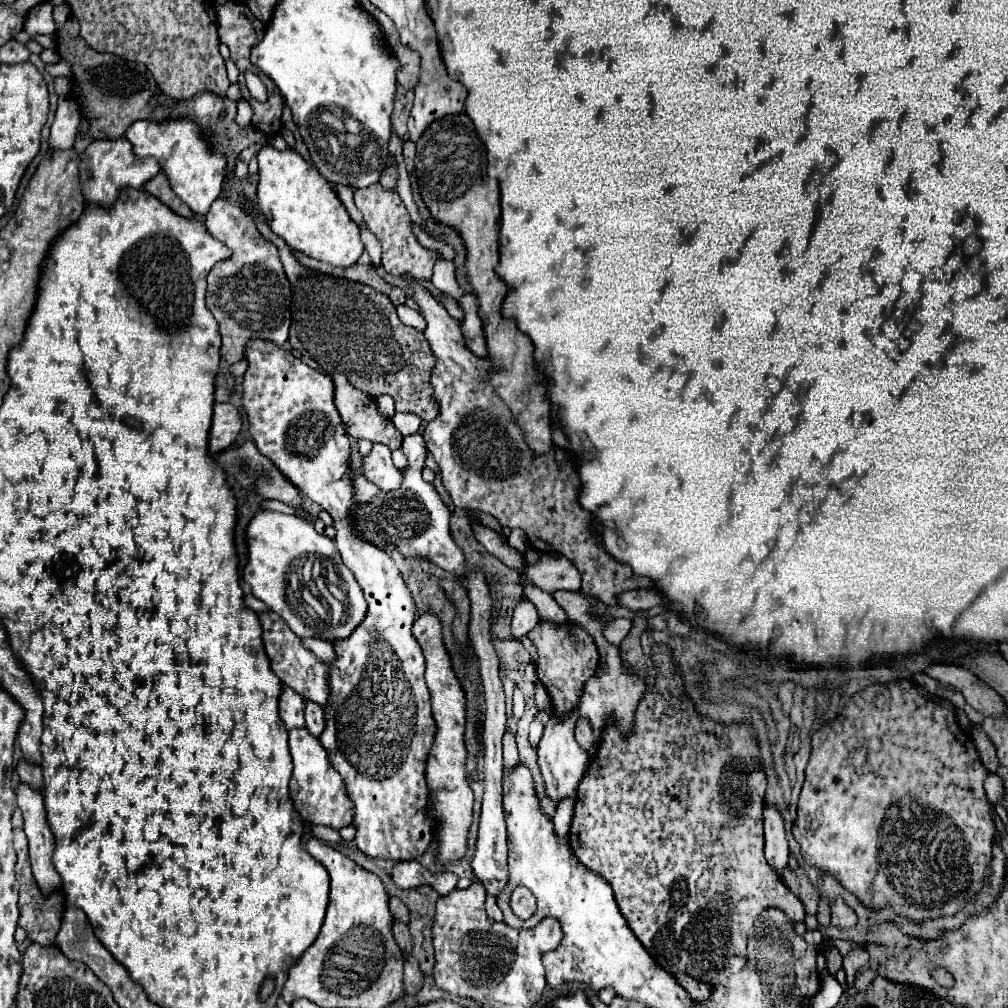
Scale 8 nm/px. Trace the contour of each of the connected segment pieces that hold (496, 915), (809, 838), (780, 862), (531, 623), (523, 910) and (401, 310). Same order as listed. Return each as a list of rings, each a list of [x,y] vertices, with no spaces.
[[[487,896],[487,900],[485,900],[485,910],[487,910],[487,914],[493,918],[493,920],[497,920],[497,922],[503,922],[503,912],[499,910],[499,906],[497,906],[497,902],[495,902],[495,896]]]
[[[899,678],[891,680],[887,684],[873,684],[867,690],[859,692],[849,700],[843,714],[823,726],[817,734],[811,736],[811,760],[805,770],[805,784],[799,796],[797,804],[797,820],[793,824],[793,836],[801,846],[801,854],[805,862],[815,866],[817,870],[823,870],[823,874],[833,876],[839,884],[843,884],[845,890],[849,890],[853,896],[859,898],[859,902],[869,910],[883,910],[893,908],[897,916],[907,918],[915,924],[921,924],[925,920],[953,916],[961,912],[963,908],[971,906],[971,900],[989,886],[991,876],[991,848],[997,836],[997,826],[993,818],[993,806],[985,796],[983,782],[989,776],[989,770],[979,760],[977,748],[973,744],[971,734],[961,732],[961,742],[957,740],[953,730],[961,730],[955,716],[955,706],[949,700],[943,700],[939,696],[931,696],[925,688],[917,686],[911,678]]]
[[[765,806],[763,820],[765,820],[765,858],[769,866],[781,876],[783,870],[789,866],[789,850],[785,840],[783,818],[773,806]]]
[[[523,600],[523,602],[515,608],[515,612],[513,612],[511,634],[513,634],[515,640],[521,640],[521,638],[527,636],[537,624],[539,624],[537,608],[535,608],[529,600]]]
[[[519,886],[511,894],[511,908],[519,918],[527,920],[535,913],[536,899],[533,898],[531,892],[527,892],[525,886]]]
[[[401,304],[401,306],[397,306],[397,314],[399,314],[399,320],[401,320],[403,324],[409,324],[409,326],[413,326],[413,328],[417,328],[417,330],[423,332],[425,320],[421,320],[421,314],[419,314],[417,310]]]

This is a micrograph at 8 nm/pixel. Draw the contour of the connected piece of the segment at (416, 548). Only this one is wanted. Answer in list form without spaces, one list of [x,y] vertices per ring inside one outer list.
[[[421,434],[403,438],[403,454],[407,456],[407,472],[403,474],[403,484],[397,492],[387,492],[383,498],[371,500],[371,504],[357,504],[351,512],[351,524],[355,534],[363,540],[375,544],[379,550],[393,554],[399,552],[403,558],[427,560],[441,566],[447,572],[463,576],[465,558],[449,532],[449,510],[435,492],[435,488],[423,480],[421,470],[425,464],[425,440]]]

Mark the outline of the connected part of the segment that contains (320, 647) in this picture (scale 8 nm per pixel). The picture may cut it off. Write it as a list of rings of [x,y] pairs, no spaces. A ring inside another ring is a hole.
[[[311,637],[303,638],[303,645],[310,649],[316,657],[322,662],[333,662],[335,660],[335,652],[333,650],[333,644],[330,641],[323,640],[321,638]]]

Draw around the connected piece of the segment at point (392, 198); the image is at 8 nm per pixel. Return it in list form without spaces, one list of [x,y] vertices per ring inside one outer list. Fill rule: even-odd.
[[[379,184],[367,186],[363,190],[355,190],[355,206],[363,214],[367,228],[381,242],[381,248],[383,248],[383,260],[381,262],[391,276],[409,274],[417,280],[431,278],[433,264],[439,258],[439,252],[427,250],[415,240],[415,236],[411,232],[411,218],[409,218],[407,208],[403,206],[403,202],[395,190],[383,190],[383,188],[379,188]]]

